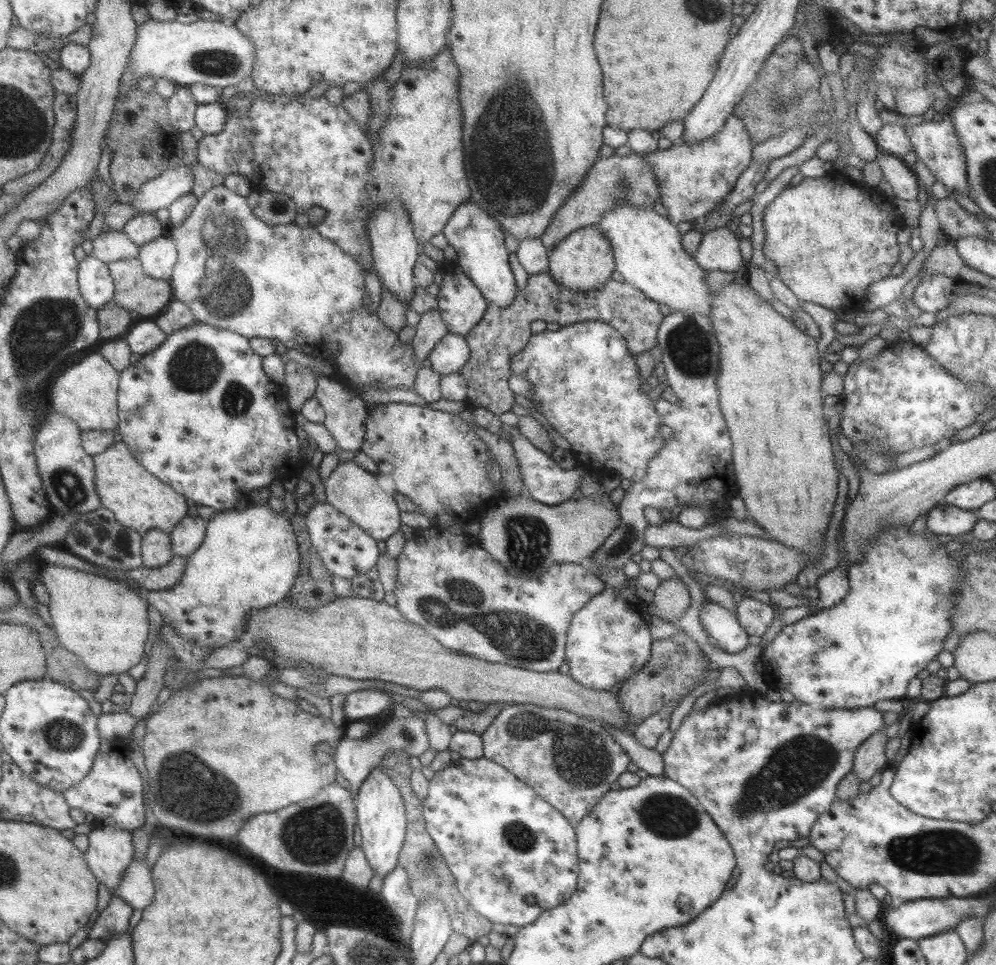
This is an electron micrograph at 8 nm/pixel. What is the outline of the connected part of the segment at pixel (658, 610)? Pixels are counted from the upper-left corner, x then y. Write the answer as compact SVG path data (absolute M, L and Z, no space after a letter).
M677 576L661 580L652 592L652 601L647 605L649 616L659 617L677 627L677 617L681 617L689 607L689 592Z

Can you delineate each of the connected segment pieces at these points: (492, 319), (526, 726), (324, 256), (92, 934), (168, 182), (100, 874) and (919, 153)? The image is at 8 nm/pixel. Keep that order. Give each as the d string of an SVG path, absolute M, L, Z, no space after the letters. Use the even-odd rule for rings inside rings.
M548 272L529 275L527 285L516 292L509 307L487 306L479 322L464 337L470 355L459 373L466 382L466 405L471 409L483 408L496 415L511 411L515 398L507 382L512 375L509 362L515 352L527 345L529 326L533 321L557 323L559 326L593 320L606 323L624 339L629 354L635 357L657 346L657 332L663 317L657 303L623 281L610 279L594 290L572 292L556 284Z
M531 703L512 704L503 707L483 731L482 758L496 762L509 770L521 782L526 783L542 800L555 808L575 827L600 798L611 790L611 784L627 771L630 757L614 742L611 733L595 721L559 708L535 706Z
M219 185L204 192L192 207L191 212L183 219L180 225L171 226L167 229L166 235L171 238L176 246L177 261L172 269L170 279L170 288L172 289L172 299L183 302L195 316L197 322L215 326L217 329L229 330L239 334L248 340L251 338L267 338L273 342L283 344L287 349L293 348L303 354L311 356L316 362L322 363L322 367L311 367L315 380L324 373L324 368L331 368L337 372L334 379L345 386L349 386L354 391L353 383L361 383L377 387L378 390L387 388L413 388L414 378L417 374L417 362L413 356L413 350L410 345L403 345L397 339L397 333L390 332L379 323L377 314L370 312L367 308L367 299L364 293L364 273L360 264L357 263L351 255L343 252L341 248L335 246L334 242L323 238L313 224L307 224L305 227L297 226L294 222L288 225L269 226L262 220L259 220L250 211L247 206L246 197L231 192L225 185Z
M112 895L105 909L97 916L89 927L87 938L106 941L115 935L123 934L129 926L129 918L133 909L123 902L121 897Z
M189 166L167 167L159 176L149 179L139 187L139 191L133 195L133 199L128 202L131 208L135 208L139 213L155 213L159 208L167 208L179 195L192 191L193 174Z
M95 823L86 835L88 849L83 856L87 868L98 885L113 894L133 856L131 832Z
M944 112L939 123L905 119L903 129L909 137L915 155L925 164L934 180L941 182L948 194L959 192L959 194L967 196L969 185L967 185L967 177L965 177L965 157L963 157L961 145L957 142L957 135L953 130L953 121L949 113Z

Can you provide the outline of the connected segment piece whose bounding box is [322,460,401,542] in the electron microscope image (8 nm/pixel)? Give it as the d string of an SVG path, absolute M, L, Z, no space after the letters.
M340 460L322 484L326 502L335 507L341 514L347 516L351 522L361 527L376 542L385 542L401 526L399 508L393 497L387 495L377 485L374 473L361 468L354 461Z

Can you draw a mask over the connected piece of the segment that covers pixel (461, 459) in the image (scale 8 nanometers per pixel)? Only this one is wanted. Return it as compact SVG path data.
M402 403L373 406L368 409L365 437L359 451L375 462L378 473L393 479L395 492L407 496L416 505L415 512L424 514L430 524L438 528L449 528L452 524L463 526L469 521L480 520L488 506L494 504L495 484L487 470L487 459L493 456L472 425L455 414Z

